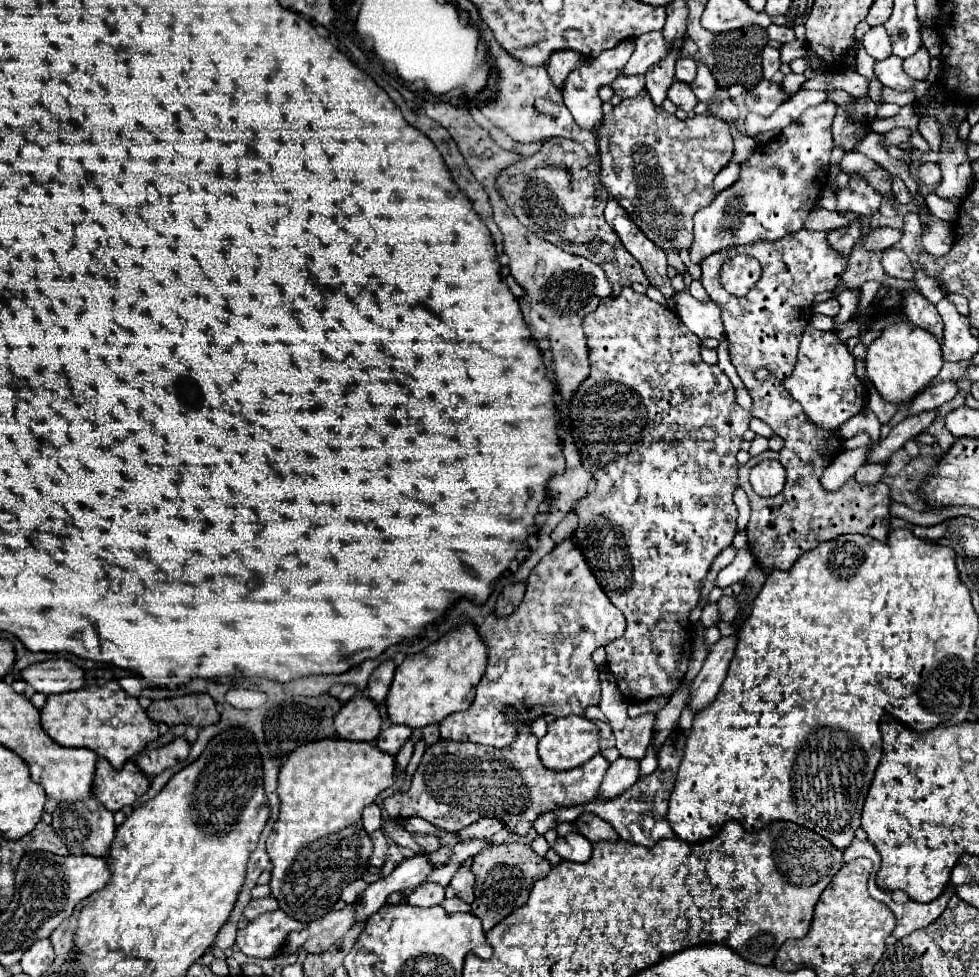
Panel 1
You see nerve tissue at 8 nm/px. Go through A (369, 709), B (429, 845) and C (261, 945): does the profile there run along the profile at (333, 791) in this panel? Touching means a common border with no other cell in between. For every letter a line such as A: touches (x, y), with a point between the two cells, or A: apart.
A: touches (353, 741)
B: apart
C: touches (292, 917)

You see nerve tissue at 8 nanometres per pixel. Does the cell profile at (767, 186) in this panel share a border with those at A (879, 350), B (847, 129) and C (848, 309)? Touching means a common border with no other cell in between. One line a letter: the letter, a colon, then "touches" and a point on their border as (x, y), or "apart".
A: apart
B: touches (831, 126)
C: apart

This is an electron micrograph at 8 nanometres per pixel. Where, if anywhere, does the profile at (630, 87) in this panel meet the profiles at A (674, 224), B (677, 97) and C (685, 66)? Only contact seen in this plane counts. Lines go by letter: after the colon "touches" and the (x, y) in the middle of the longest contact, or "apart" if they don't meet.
A: touches (636, 95)
B: apart
C: apart

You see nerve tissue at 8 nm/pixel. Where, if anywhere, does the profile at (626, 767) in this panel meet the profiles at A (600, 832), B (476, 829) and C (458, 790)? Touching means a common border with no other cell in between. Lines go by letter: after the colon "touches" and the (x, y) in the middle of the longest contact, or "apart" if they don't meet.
A: apart
B: apart
C: touches (601, 780)

